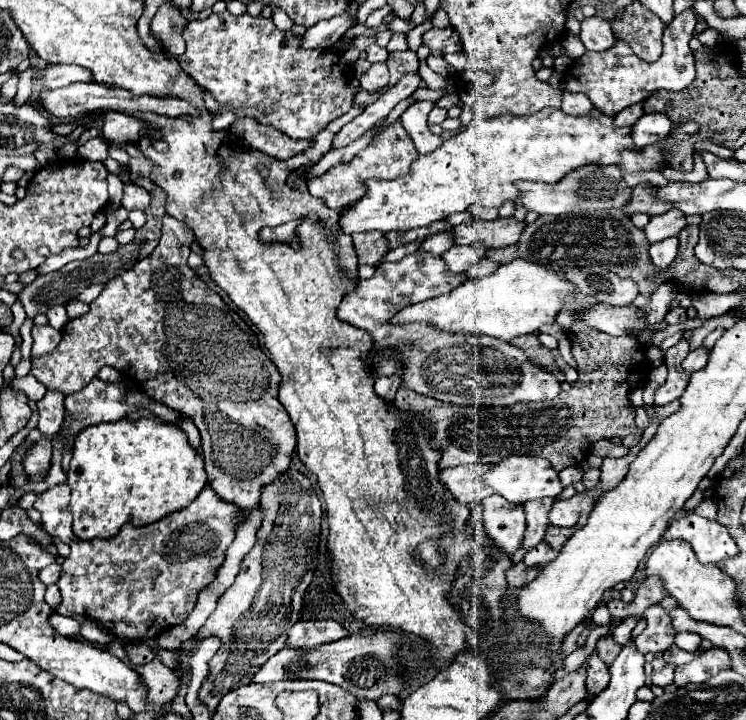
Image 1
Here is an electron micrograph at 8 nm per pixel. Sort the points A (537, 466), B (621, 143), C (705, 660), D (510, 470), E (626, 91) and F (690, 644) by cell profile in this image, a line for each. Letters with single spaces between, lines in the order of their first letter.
A D
B
C
E
F

